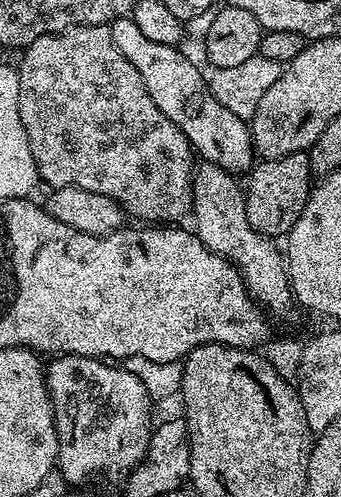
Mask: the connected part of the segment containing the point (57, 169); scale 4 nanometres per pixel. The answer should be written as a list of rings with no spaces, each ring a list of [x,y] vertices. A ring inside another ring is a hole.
[[[98,22],[95,24],[82,24],[79,28],[69,28],[66,32],[56,32],[43,38],[35,38],[29,47],[24,49],[25,56],[19,63],[17,73],[19,74],[19,118],[23,122],[23,130],[27,134],[27,142],[31,146],[31,158],[35,158],[38,177],[45,180],[53,188],[65,188],[73,184],[76,188],[91,190],[95,194],[103,194],[111,198],[130,217],[138,216],[141,222],[177,222],[180,216],[188,217],[193,206],[193,169],[195,167],[195,153],[193,147],[189,145],[189,140],[151,102],[151,94],[147,94],[147,86],[143,86],[143,78],[139,78],[139,70],[123,58],[119,46],[115,46],[113,29],[108,23]]]

